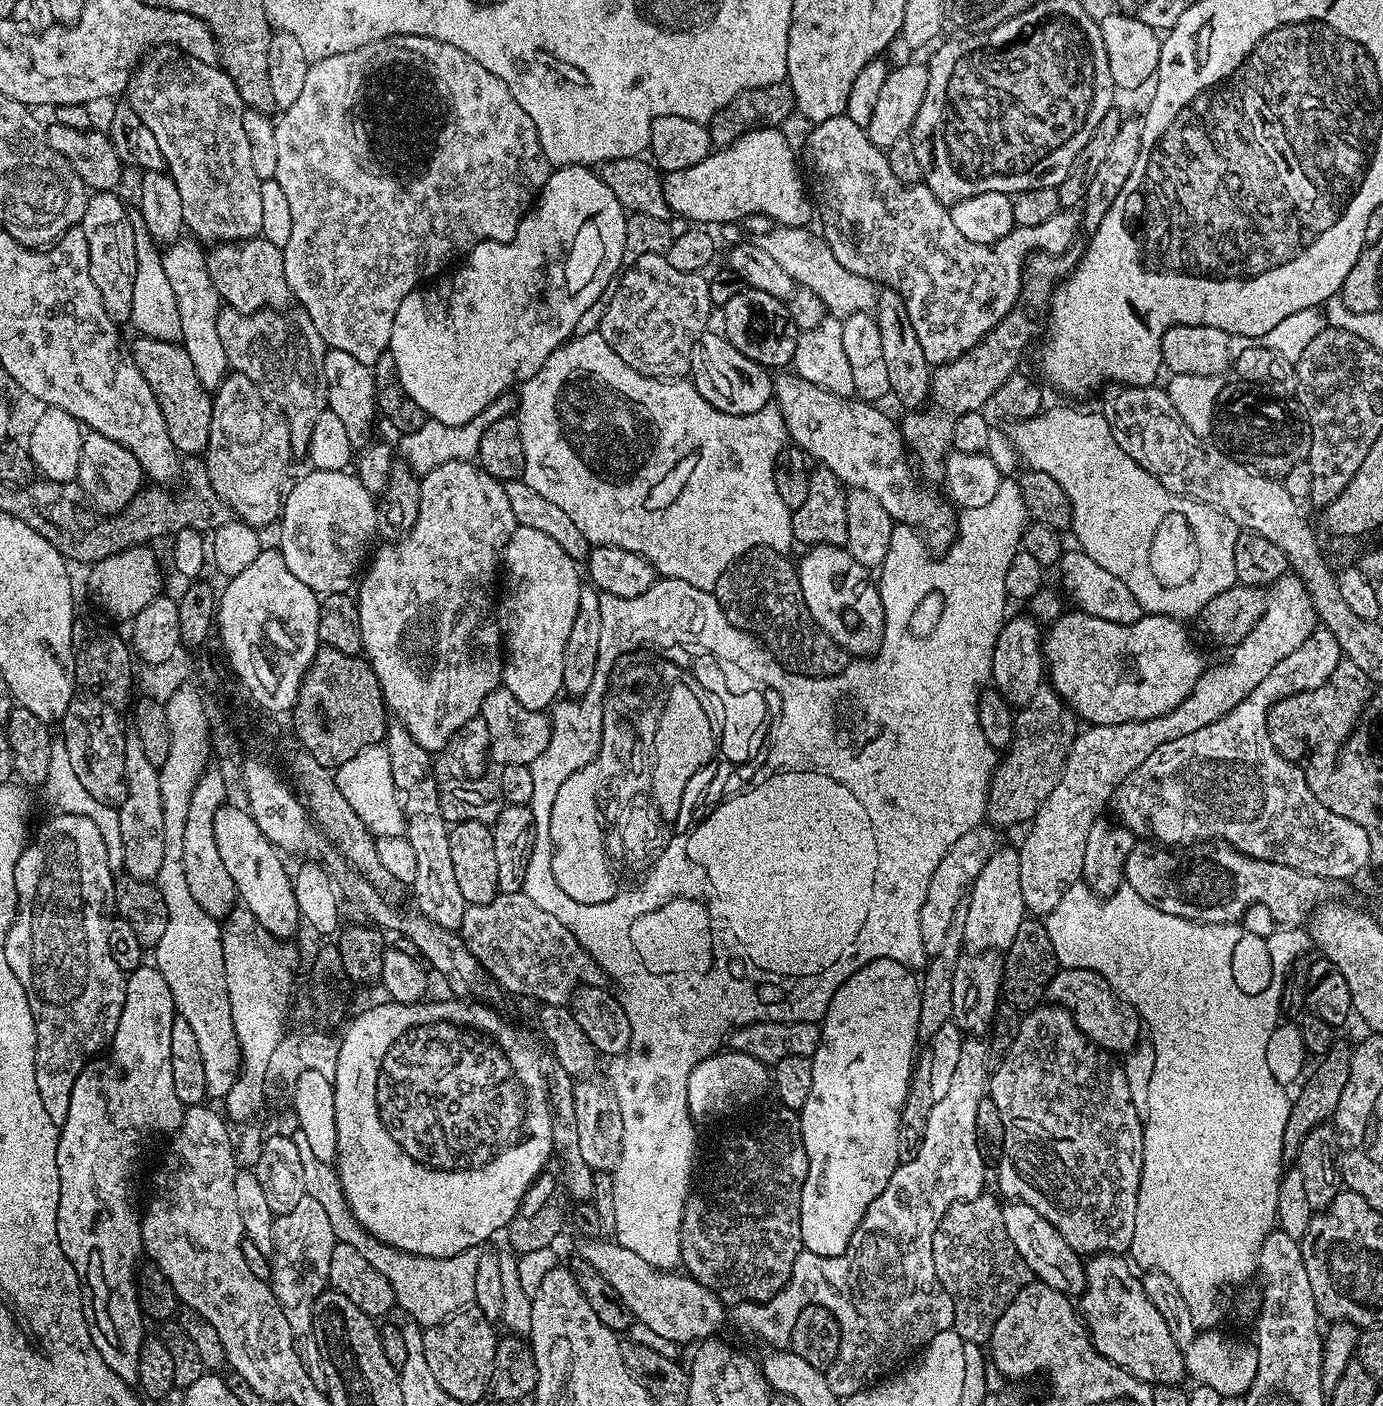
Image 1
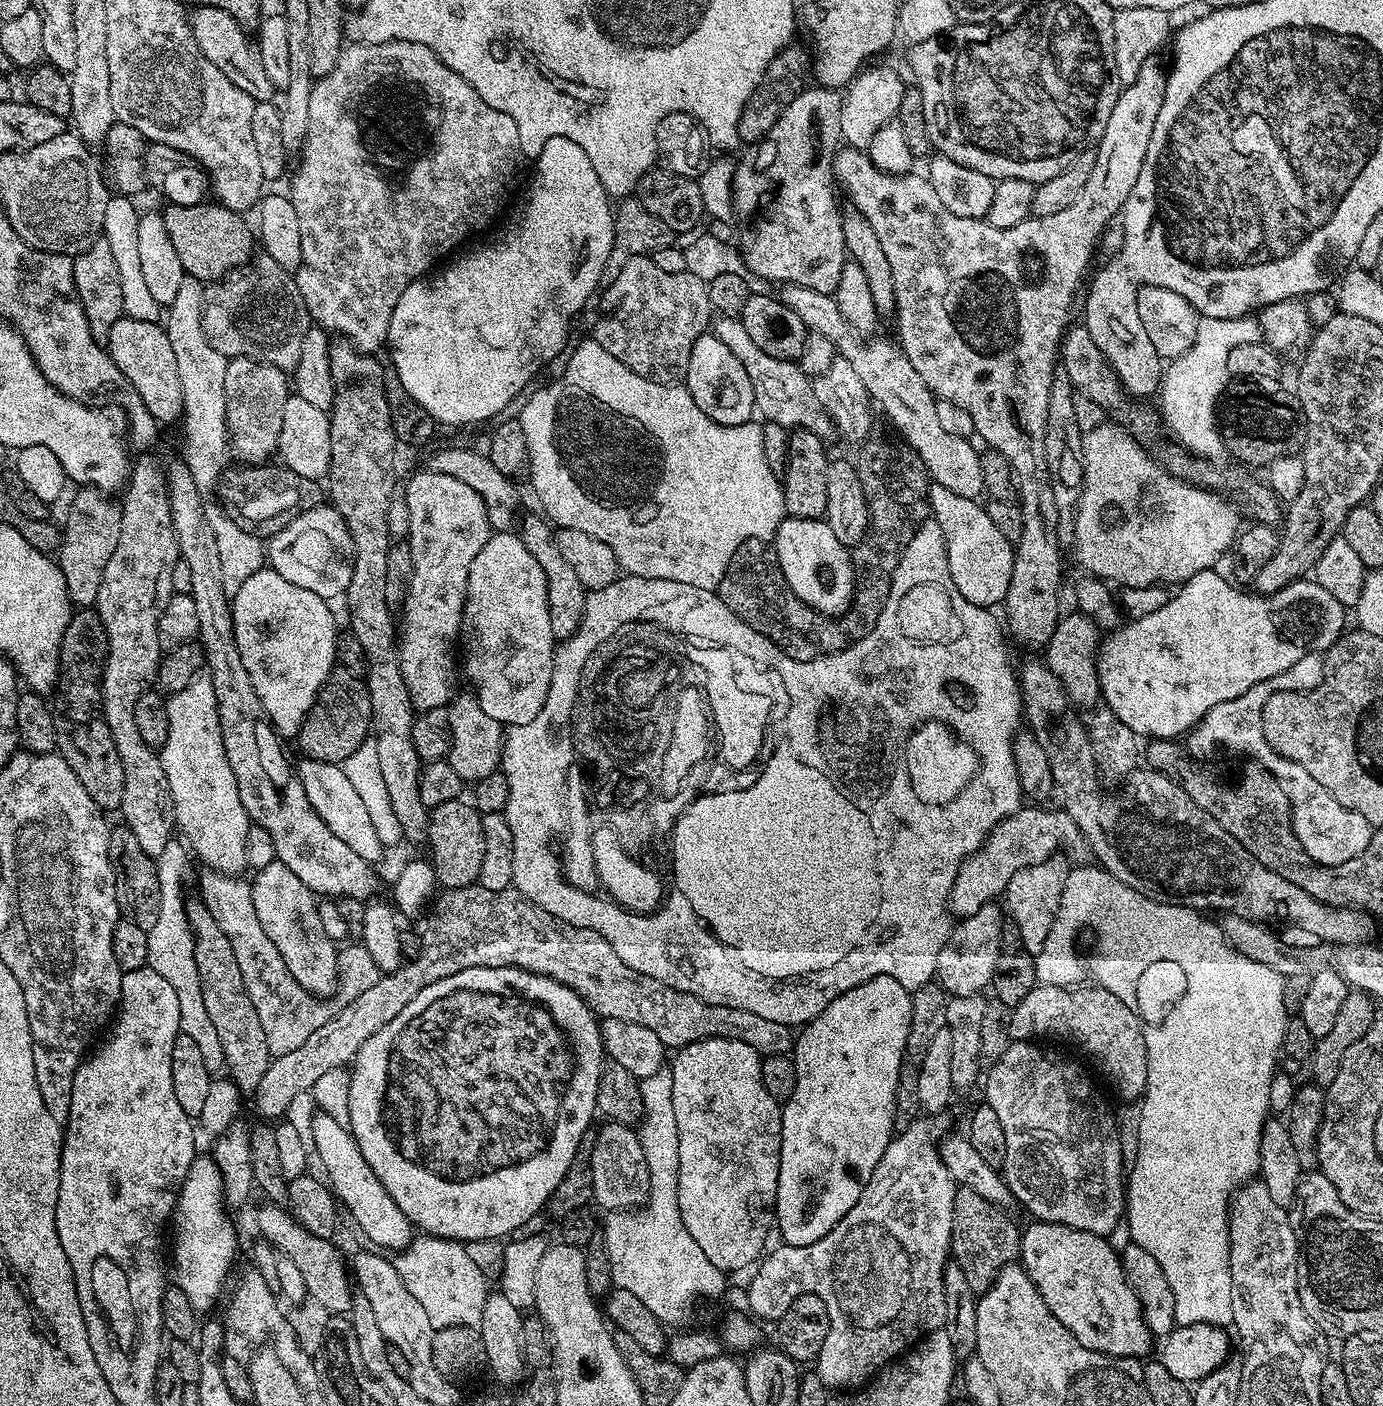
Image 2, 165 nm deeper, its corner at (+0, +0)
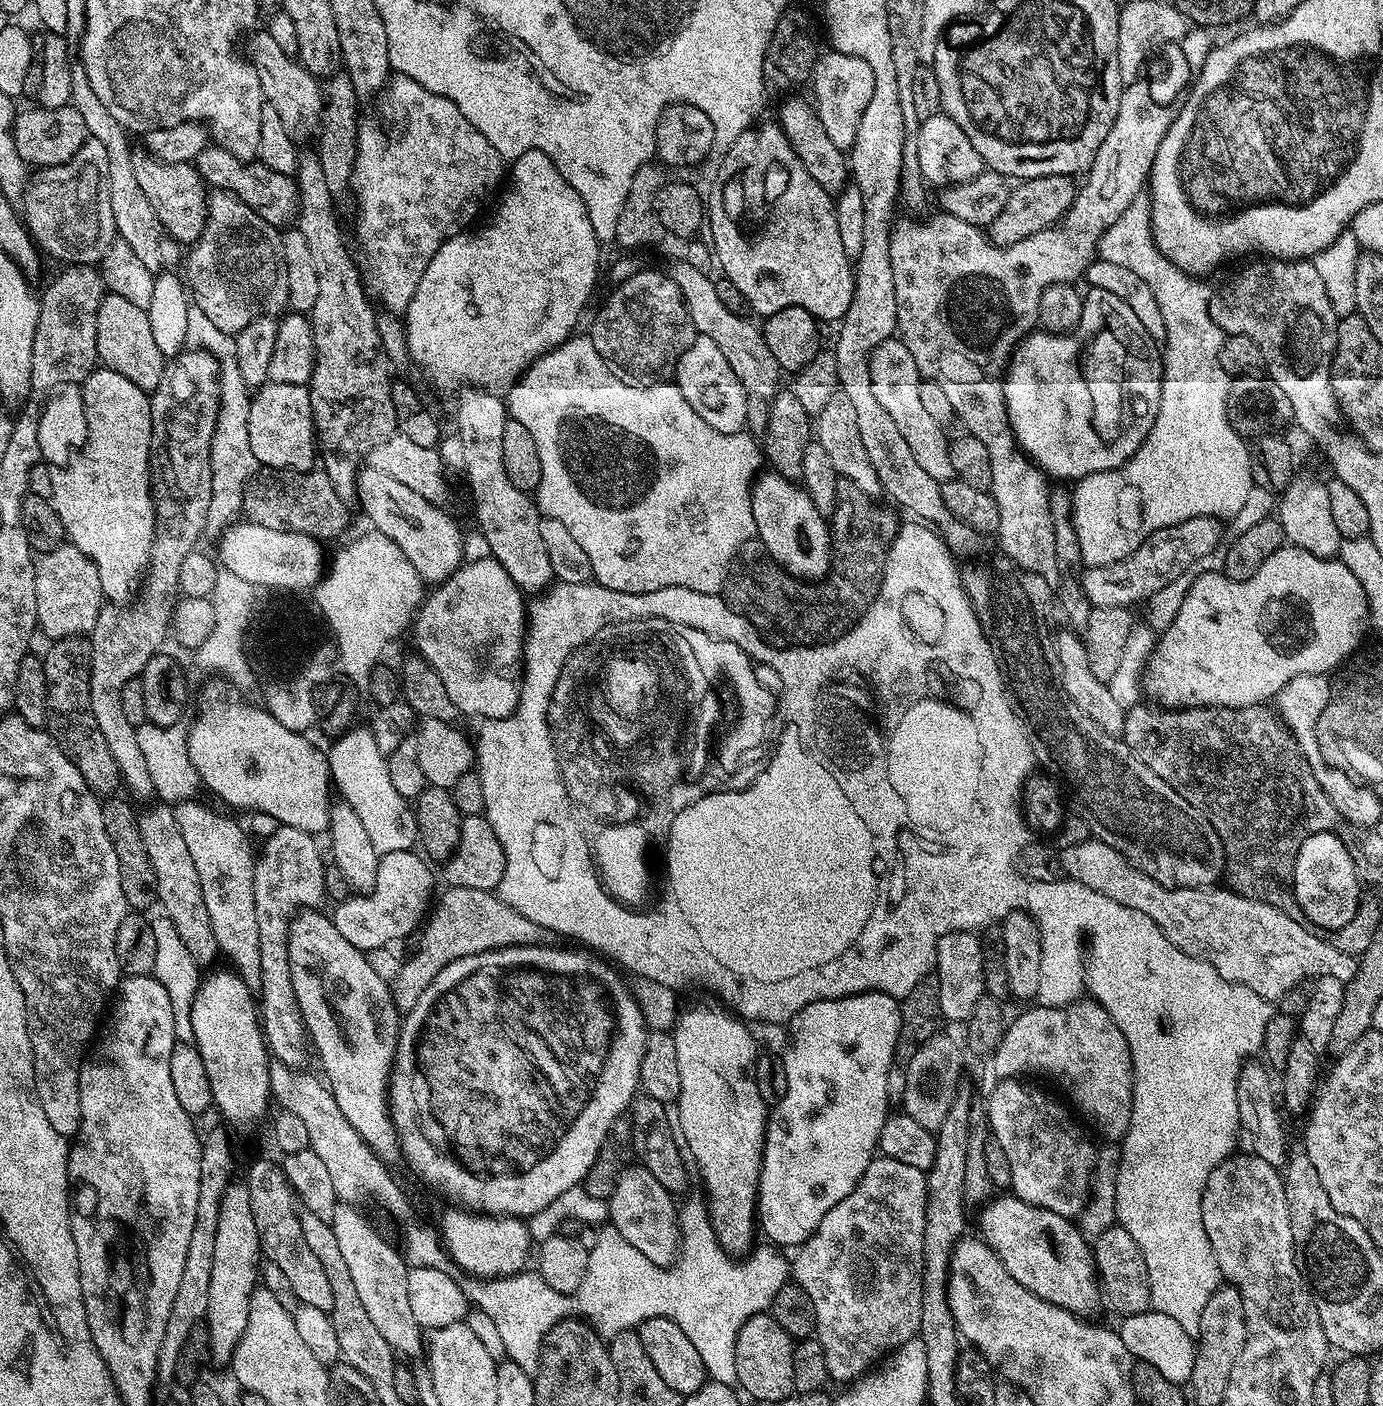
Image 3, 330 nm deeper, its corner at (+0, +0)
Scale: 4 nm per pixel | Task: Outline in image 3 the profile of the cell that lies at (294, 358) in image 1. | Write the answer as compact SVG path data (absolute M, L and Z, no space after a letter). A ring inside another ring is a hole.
M213 191L208 198L208 217L199 240L182 260L183 279L191 303L218 330L238 333L265 314L288 308L288 275L277 225L266 222L232 192Z

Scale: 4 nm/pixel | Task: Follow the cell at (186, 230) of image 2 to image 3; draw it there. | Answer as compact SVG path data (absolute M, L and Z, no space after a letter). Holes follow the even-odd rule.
M136 150L132 153L134 175L142 194L146 194L146 202L150 202L154 214L158 214L158 222L166 226L166 230L181 246L191 246L199 240L204 229L204 219L208 217L208 198L206 185L192 164L171 164L162 162L147 150Z

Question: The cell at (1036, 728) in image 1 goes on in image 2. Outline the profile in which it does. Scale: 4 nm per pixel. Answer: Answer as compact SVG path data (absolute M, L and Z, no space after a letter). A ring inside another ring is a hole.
M1080 611L1071 612L1069 616L1068 613L1061 615L1050 642L1043 649L1042 656L1048 669L1056 675L1058 682L1063 686L1069 704L1077 710L1092 710L1102 700L1096 669L1096 653L1100 651L1102 632L1094 621Z

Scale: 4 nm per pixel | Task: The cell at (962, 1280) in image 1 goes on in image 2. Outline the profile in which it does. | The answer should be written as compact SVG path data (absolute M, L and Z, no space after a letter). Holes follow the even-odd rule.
M957 1187L952 1215L950 1254L954 1263L963 1270L975 1295L987 1292L998 1273L1010 1263L1015 1263L1020 1255L1021 1231L1008 1220L1008 1214L996 1204L970 1190Z

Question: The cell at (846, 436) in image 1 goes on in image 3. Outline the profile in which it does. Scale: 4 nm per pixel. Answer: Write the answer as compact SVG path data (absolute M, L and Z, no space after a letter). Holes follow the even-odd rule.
M676 264L670 268L672 281L682 290L682 298L690 310L690 318L694 322L697 333L718 345L718 350L730 362L730 370L738 374L738 382L748 391L749 396L760 396L766 401L771 401L777 392L781 391L780 376L782 369L778 358L770 354L770 346L766 346L764 333L748 321L747 315L739 316L731 310L726 310L725 304L718 299L716 280L708 277L700 268L692 264Z

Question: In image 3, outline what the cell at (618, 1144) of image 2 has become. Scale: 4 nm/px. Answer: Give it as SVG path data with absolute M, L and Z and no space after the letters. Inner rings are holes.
M629 1166L621 1172L618 1182L614 1186L614 1194L607 1200L608 1220L614 1231L622 1234L622 1238L626 1238L626 1242L630 1242L630 1246L634 1246L634 1250L646 1254L646 1258L650 1258L650 1262L667 1266L680 1255L678 1204L677 1201L672 1200L675 1200L673 1193L668 1192L666 1186L662 1186L662 1182L658 1182L658 1178L654 1178L654 1174L650 1174L650 1170L639 1166Z

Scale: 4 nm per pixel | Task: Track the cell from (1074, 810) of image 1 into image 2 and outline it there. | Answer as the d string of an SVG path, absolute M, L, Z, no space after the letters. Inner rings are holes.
M1053 858L1046 862L1038 862L1034 866L1026 866L1026 870L1018 870L1018 874L1014 874L1014 878L1010 878L1006 886L1002 897L1003 907L1014 926L1018 926L1022 946L1033 958L1039 956L1050 934L1050 926L1054 926L1054 918L1060 909L1062 894L1069 880L1070 872L1064 869L1063 862L1060 858Z

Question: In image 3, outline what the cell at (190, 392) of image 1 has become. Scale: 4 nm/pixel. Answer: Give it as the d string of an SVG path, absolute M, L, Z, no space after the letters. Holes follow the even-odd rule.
M108 292L98 306L96 358L103 367L114 370L114 374L122 374L122 378L134 382L134 386L143 392L152 393L158 382L162 382L166 357L154 342L147 311L113 292Z

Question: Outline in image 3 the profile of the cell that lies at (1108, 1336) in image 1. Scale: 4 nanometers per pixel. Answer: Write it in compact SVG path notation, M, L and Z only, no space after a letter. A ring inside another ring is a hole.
M1014 1194L989 1199L982 1211L979 1239L1002 1258L1002 1266L1010 1270L1014 1282L1022 1282L1030 1294L1038 1294L1038 1298L1062 1306L1062 1310L1078 1317L1095 1317L1092 1315L1102 1305L1102 1289L1100 1277L1096 1275L1092 1244L1069 1217L1027 1204Z

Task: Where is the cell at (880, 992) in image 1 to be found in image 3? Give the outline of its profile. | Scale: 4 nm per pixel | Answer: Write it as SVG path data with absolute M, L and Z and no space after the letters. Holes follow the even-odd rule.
M859 992L853 996L843 996L837 1000L823 1000L810 1002L786 1025L788 1031L788 1045L782 1049L784 1065L786 1066L786 1095L782 1102L778 1102L768 1113L768 1125L764 1135L764 1153L762 1154L762 1170L760 1171L760 1189L756 1195L756 1215L758 1228L761 1233L769 1236L771 1243L776 1246L793 1244L799 1246L811 1238L818 1222L854 1190L854 1186L862 1178L866 1166L877 1155L879 1136L882 1134L883 1124L889 1118L890 1105L888 1102L888 1075L896 1060L896 1043L900 1040L900 1000L895 996L887 996L881 992Z

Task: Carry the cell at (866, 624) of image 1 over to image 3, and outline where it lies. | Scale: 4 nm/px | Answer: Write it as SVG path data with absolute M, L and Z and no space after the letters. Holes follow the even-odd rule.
M771 470L757 475L752 486L752 513L756 536L791 576L809 582L827 576L832 566L830 524L826 517L818 514L818 506L810 502L808 493L799 483Z

